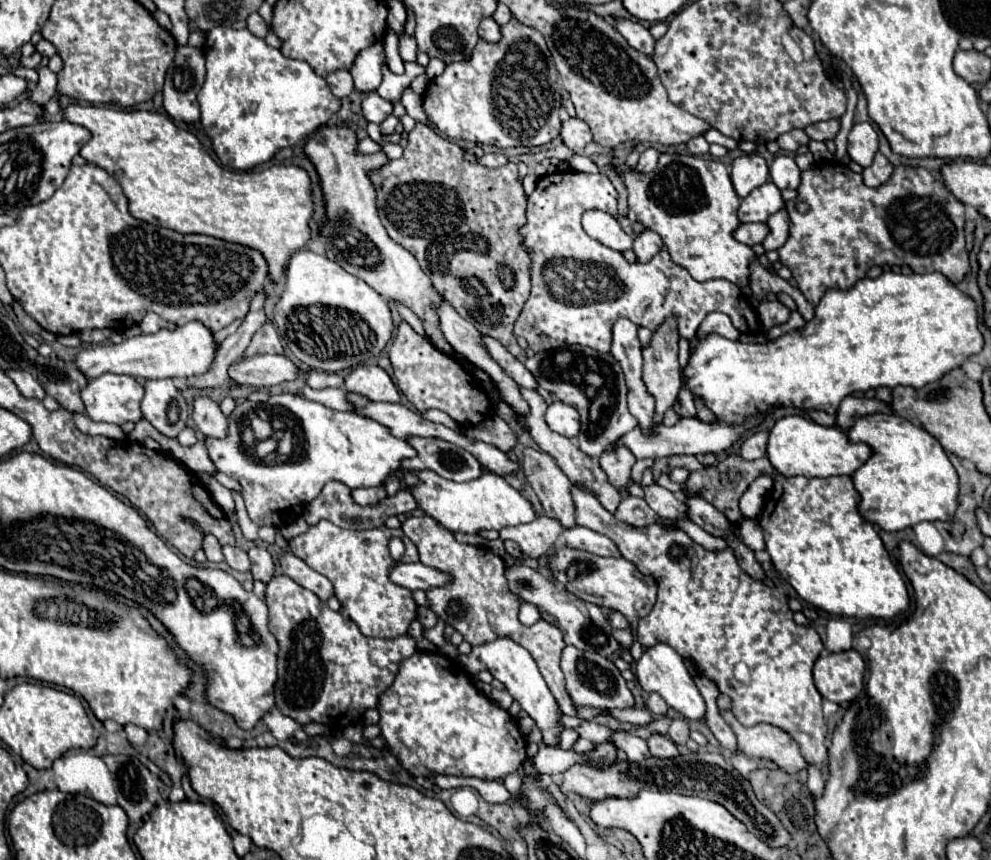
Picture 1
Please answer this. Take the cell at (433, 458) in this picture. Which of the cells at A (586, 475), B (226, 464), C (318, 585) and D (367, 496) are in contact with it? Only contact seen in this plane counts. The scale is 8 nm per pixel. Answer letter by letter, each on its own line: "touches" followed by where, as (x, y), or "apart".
A: apart
B: touches (409, 458)
C: apart
D: apart

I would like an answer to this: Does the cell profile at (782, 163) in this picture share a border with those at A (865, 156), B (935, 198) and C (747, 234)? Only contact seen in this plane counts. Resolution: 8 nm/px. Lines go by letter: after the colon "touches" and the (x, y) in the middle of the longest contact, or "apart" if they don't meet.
A: apart
B: touches (800, 180)
C: apart

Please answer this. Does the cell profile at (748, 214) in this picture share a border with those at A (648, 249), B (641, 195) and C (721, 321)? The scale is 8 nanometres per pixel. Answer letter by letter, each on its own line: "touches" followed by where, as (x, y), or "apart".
A: apart
B: touches (737, 212)
C: apart

